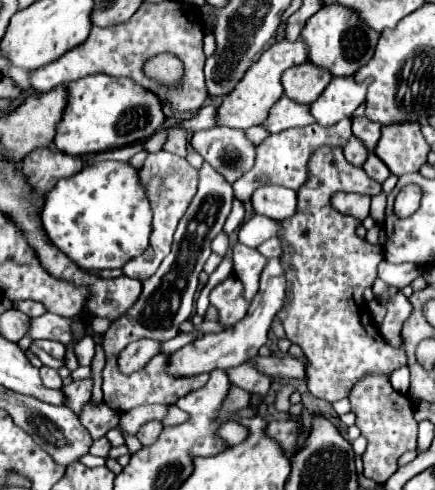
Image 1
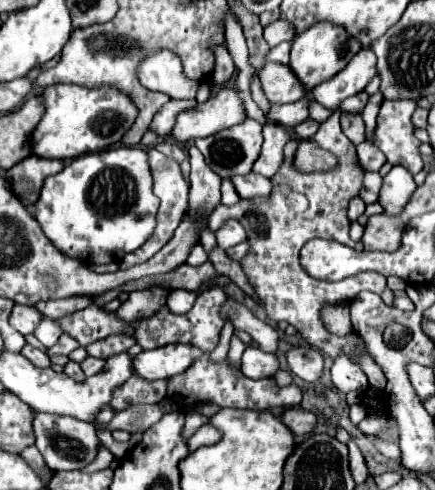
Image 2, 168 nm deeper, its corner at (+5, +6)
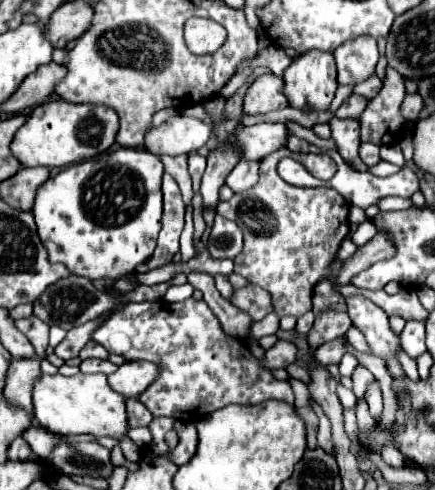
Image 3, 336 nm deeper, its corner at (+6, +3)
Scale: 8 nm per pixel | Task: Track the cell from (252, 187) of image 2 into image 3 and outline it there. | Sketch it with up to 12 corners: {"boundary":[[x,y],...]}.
{"boundary":[[239,161],[227,185],[241,193],[259,181],[259,163]]}

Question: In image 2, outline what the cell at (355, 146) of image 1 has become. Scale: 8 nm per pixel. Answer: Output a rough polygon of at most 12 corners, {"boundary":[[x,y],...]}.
{"boundary":[[340,112],[342,132],[352,144],[364,140],[362,114]]}

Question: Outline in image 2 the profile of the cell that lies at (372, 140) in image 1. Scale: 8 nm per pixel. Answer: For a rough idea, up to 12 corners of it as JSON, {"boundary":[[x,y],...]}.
{"boundary":[[368,92],[346,98],[340,110],[362,112],[368,98]]}

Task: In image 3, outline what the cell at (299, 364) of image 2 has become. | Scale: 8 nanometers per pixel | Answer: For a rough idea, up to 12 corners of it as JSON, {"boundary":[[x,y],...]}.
{"boundary":[[345,337],[323,343],[313,357],[319,367],[339,363]]}

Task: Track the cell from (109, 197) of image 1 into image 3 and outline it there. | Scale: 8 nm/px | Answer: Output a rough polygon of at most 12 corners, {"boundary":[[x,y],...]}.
{"boundary":[[145,149],[49,177],[51,263],[121,279],[153,255],[161,175]]}

